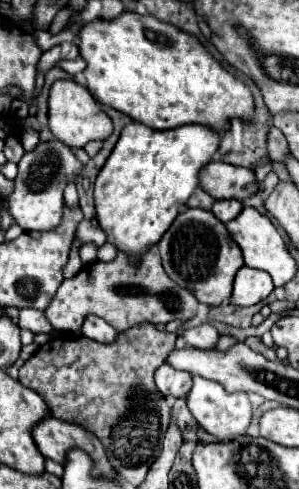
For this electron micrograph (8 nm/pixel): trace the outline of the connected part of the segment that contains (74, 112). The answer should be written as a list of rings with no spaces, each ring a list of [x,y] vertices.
[[[57,80],[49,90],[47,106],[49,130],[57,140],[65,142],[71,148],[83,148],[91,140],[105,140],[113,132],[111,118],[101,110],[99,102],[89,94],[89,90],[75,80]]]

